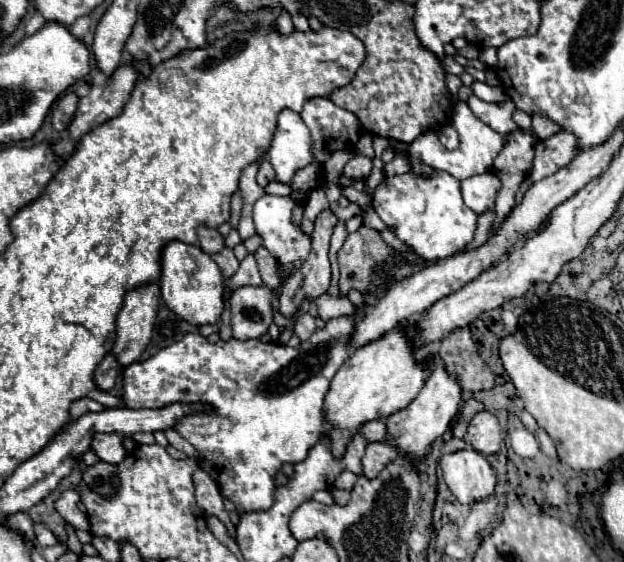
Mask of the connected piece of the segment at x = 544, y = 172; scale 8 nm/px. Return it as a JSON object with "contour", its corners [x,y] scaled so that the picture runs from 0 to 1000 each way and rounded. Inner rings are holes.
{"contour":[[[897,233],[885,244],[878,244],[875,251],[862,251],[859,254],[859,276],[856,276],[856,297],[849,304],[849,311],[837,322],[830,343],[827,343],[827,358],[833,361],[840,340],[856,329],[859,322],[888,311],[894,301],[901,301],[907,290],[913,290],[913,283],[920,283],[920,276],[926,272],[926,265],[920,262],[923,247],[920,240]]]}

